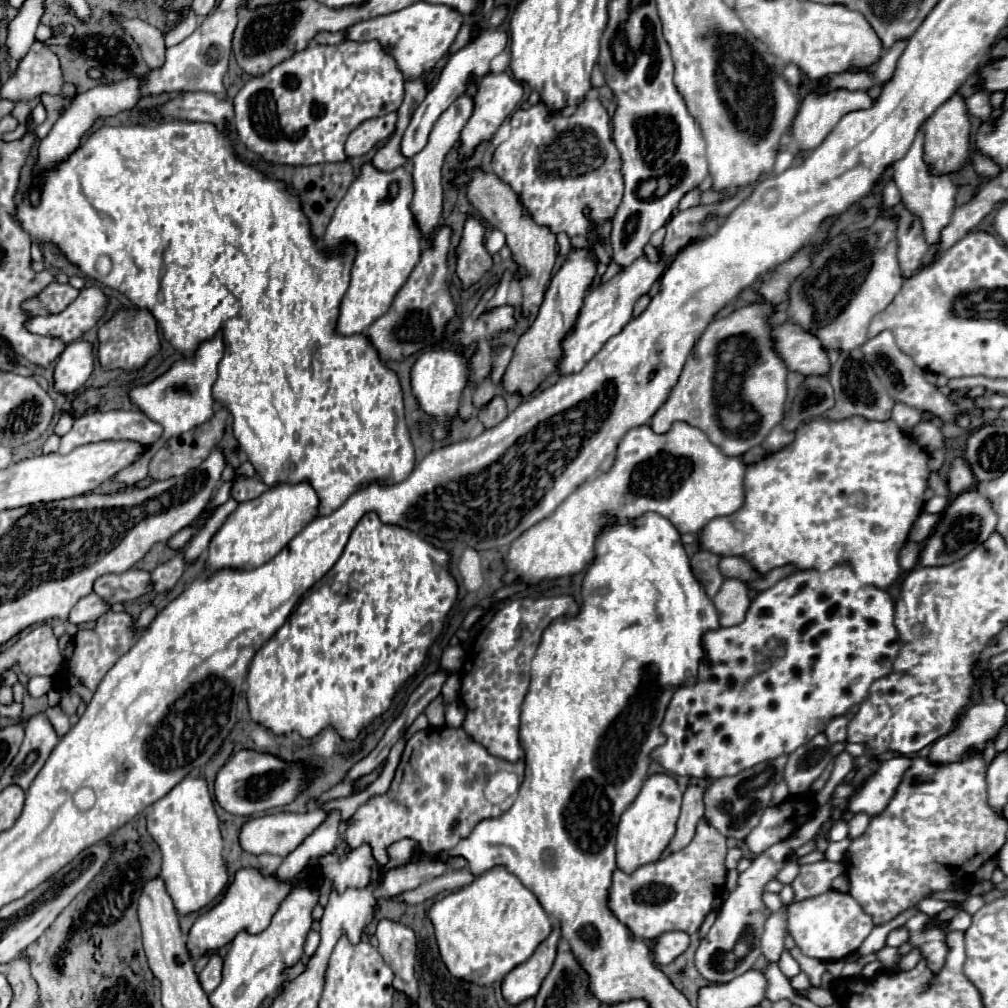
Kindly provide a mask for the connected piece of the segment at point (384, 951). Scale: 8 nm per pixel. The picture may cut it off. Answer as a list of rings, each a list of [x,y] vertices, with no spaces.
[[[382,919],[376,927],[378,951],[394,971],[394,989],[404,991],[412,1001],[418,997],[418,983],[414,979],[416,937],[414,931],[402,923]]]

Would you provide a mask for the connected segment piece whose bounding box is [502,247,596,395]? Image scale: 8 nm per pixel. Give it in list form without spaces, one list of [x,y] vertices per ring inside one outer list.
[[[572,247],[572,251],[566,255],[564,265],[560,271],[552,277],[544,301],[540,305],[540,311],[532,323],[532,327],[518,339],[514,347],[514,355],[510,365],[506,367],[506,373],[502,377],[502,389],[506,393],[518,393],[518,395],[530,395],[550,373],[554,373],[562,361],[562,341],[572,333],[578,313],[582,309],[586,291],[590,289],[592,281],[596,277],[596,263],[590,255],[588,247]]]

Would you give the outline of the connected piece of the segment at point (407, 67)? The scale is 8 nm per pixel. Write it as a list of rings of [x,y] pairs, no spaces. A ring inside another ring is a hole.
[[[416,1],[402,11],[356,23],[346,33],[348,33],[350,41],[376,39],[382,45],[382,49],[398,61],[398,67],[404,73],[404,79],[410,81],[410,79],[416,79],[416,77],[424,75],[426,71],[430,71],[448,53],[462,23],[464,23],[464,17],[448,5]]]

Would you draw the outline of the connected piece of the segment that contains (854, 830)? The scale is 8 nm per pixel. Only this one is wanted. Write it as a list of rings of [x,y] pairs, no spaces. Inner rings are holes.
[[[856,813],[854,819],[848,823],[848,827],[850,827],[850,831],[848,831],[848,839],[858,839],[858,837],[866,831],[868,823],[870,823],[870,817],[868,817],[866,813]]]

